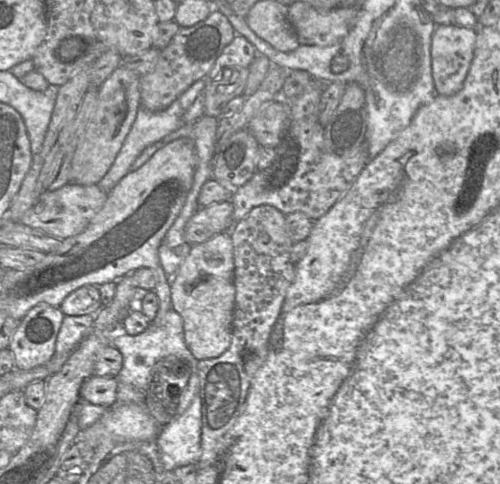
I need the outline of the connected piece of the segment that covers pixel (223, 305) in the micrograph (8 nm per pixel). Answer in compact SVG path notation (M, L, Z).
M229 232L191 247L170 281L172 310L182 318L184 341L197 361L221 356L230 346L234 311L234 256Z

